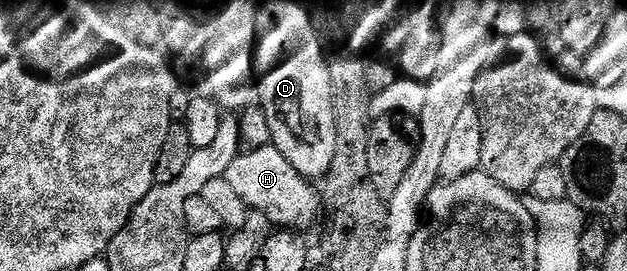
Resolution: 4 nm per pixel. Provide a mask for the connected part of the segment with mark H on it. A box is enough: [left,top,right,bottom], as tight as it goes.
[226,143,321,227]

